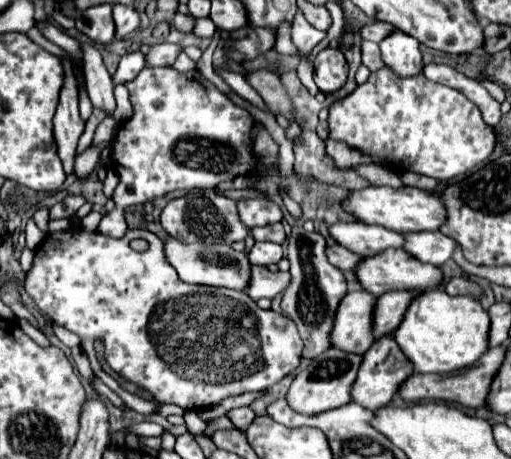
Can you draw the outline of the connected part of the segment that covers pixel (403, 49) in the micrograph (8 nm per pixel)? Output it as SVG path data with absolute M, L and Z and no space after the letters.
M401 30L387 34L381 44L381 56L387 66L391 66L399 76L413 76L423 70L419 42Z

